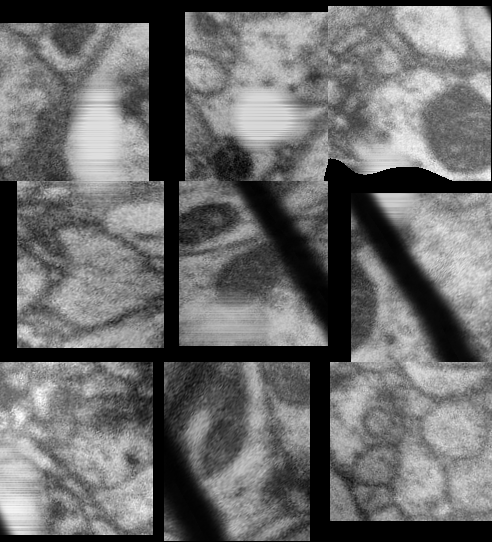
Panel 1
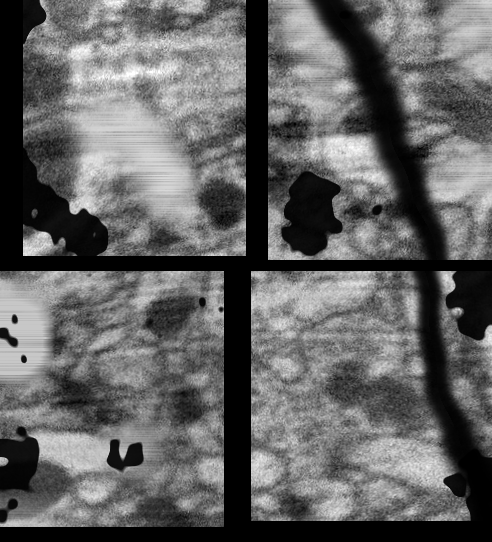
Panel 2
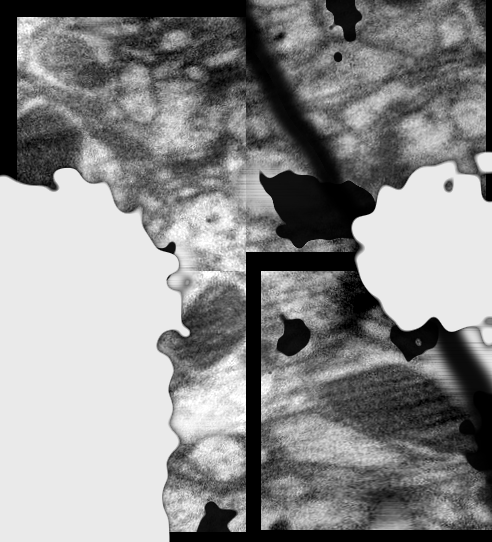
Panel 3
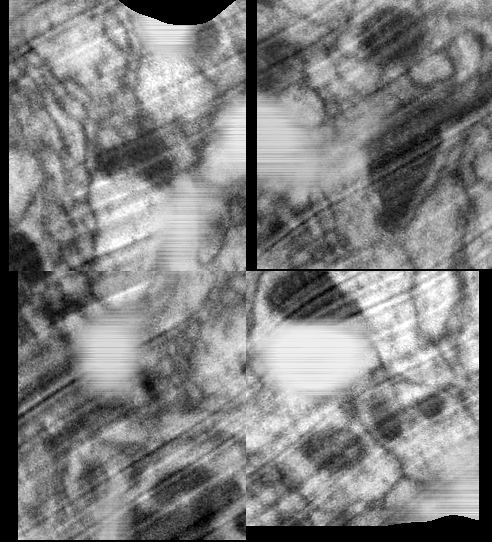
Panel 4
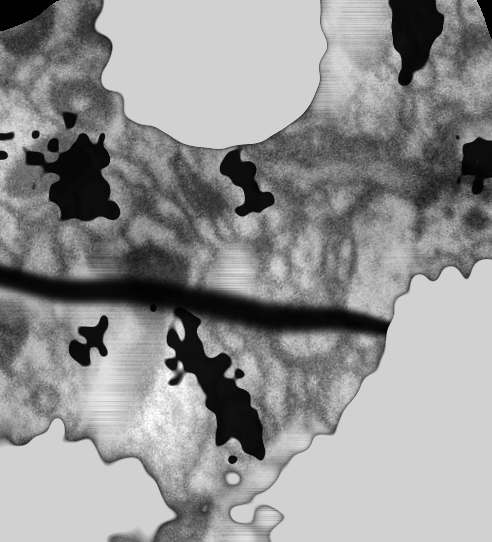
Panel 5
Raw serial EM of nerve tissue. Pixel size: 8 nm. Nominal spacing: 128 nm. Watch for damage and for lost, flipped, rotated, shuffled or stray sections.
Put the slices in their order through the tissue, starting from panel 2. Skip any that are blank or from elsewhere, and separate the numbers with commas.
2, 3, 4, 5, 1

